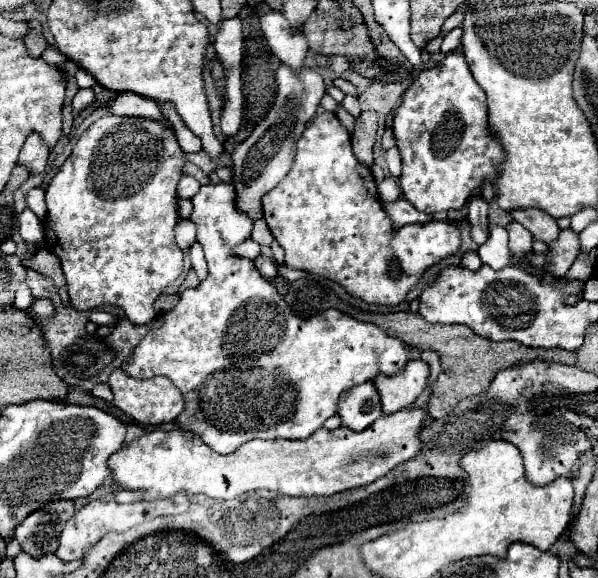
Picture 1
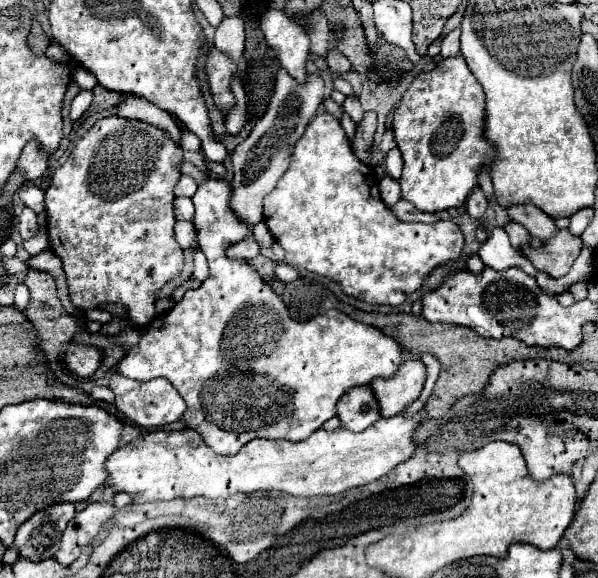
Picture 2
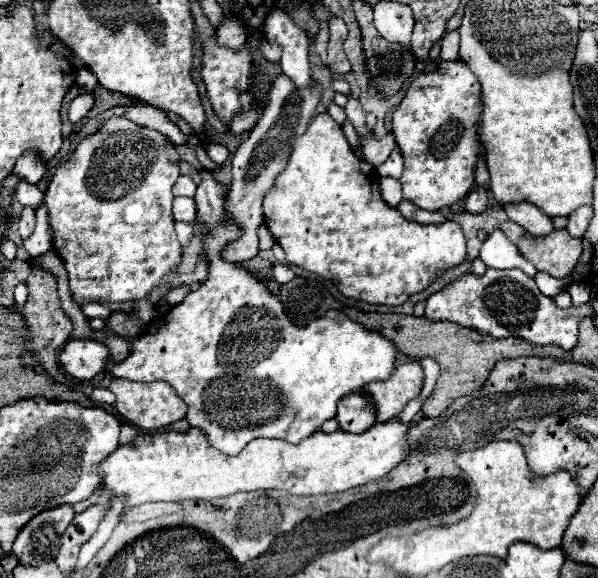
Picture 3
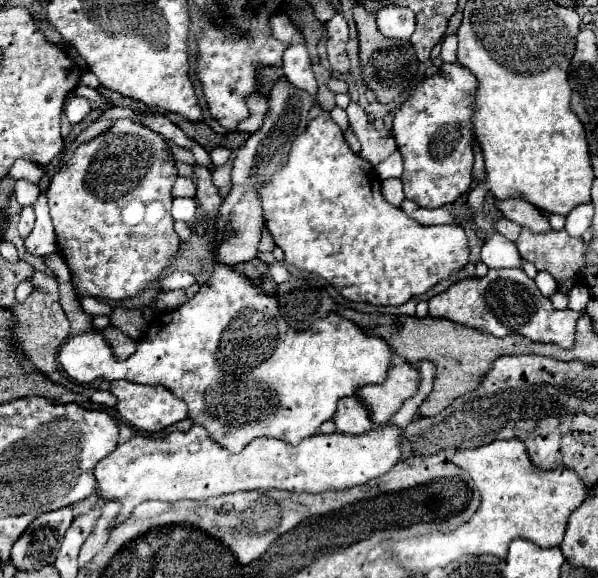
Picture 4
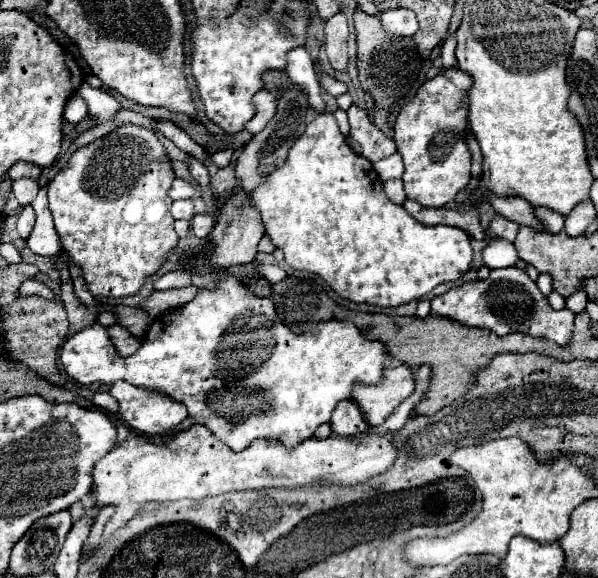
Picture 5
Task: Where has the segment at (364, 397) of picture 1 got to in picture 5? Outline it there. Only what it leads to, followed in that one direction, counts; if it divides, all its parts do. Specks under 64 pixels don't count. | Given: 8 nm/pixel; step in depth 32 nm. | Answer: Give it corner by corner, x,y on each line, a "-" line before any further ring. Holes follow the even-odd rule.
344,400
336,406
336,410
332,412
330,426
332,434
336,436
354,436
368,430
368,422
364,422
360,408
356,408
352,400

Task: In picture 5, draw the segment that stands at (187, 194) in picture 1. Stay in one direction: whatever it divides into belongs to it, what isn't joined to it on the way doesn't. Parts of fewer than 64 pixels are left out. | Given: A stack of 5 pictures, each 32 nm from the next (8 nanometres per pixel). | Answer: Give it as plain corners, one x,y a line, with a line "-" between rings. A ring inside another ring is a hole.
176,178
176,180
172,182
172,188
168,190
168,196
170,196
172,200
182,200
182,198
192,198
192,194
194,194
194,186
192,186
190,182
182,180
182,178

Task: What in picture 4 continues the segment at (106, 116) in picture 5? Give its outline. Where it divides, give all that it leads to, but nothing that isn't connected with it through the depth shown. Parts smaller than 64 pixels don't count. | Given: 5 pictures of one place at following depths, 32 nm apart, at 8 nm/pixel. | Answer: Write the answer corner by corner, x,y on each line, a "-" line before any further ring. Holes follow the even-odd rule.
80,84
80,86
74,90
74,94
88,98
88,102
92,104
92,110
100,110
100,114
104,114
106,110
114,108
114,104
112,104
100,90
96,90
96,88
90,88
90,86

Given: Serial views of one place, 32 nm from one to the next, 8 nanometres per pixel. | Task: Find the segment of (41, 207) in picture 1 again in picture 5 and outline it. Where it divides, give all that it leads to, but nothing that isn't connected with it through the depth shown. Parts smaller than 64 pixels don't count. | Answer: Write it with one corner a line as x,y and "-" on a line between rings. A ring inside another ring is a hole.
18,178
12,184
12,192
22,206
28,206
38,194
38,182
34,178

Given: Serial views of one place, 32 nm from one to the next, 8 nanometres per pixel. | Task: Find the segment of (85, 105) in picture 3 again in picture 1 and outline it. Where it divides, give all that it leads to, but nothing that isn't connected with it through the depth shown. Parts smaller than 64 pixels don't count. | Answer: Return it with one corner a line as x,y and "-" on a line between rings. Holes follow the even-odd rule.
92,88
78,90
78,94
76,94
74,100
72,100
72,116
78,118
80,112
82,112
84,108
88,108
92,102
94,102
94,92
92,92

